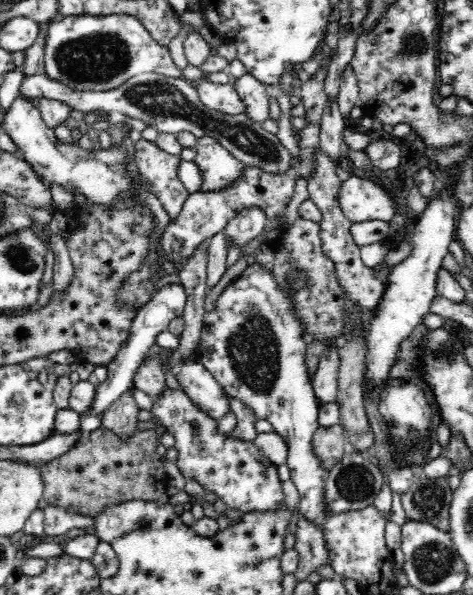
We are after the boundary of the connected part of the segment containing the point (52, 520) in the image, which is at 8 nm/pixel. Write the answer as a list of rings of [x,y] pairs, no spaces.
[[[47,505],[44,512],[44,535],[62,536],[73,528],[87,528],[92,523],[92,517],[75,514],[61,506]]]

